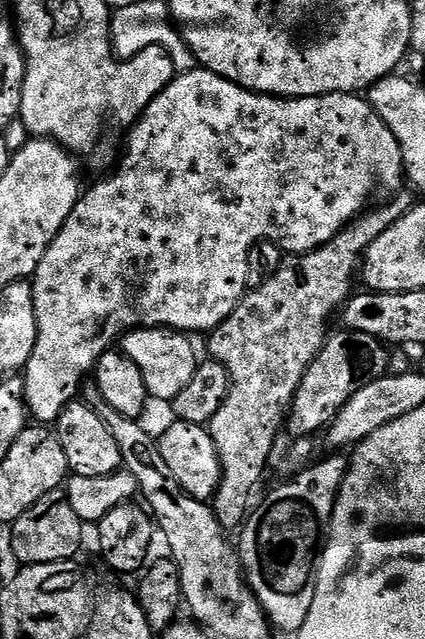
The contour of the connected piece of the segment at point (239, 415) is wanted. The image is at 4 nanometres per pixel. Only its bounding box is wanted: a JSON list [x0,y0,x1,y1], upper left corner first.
[207,200,407,530]

